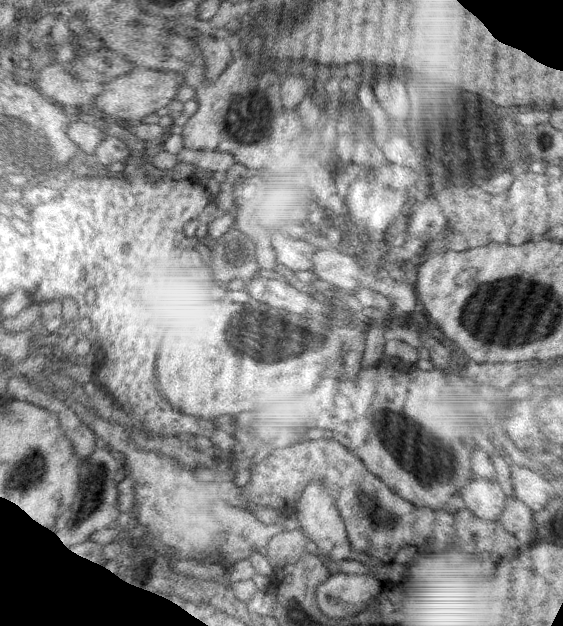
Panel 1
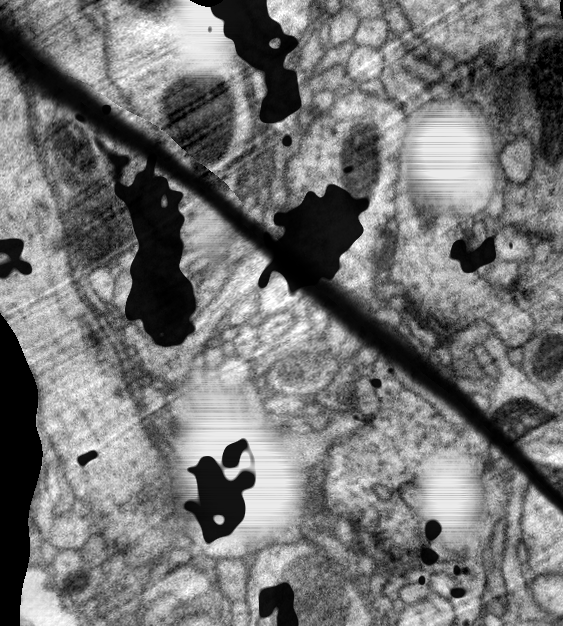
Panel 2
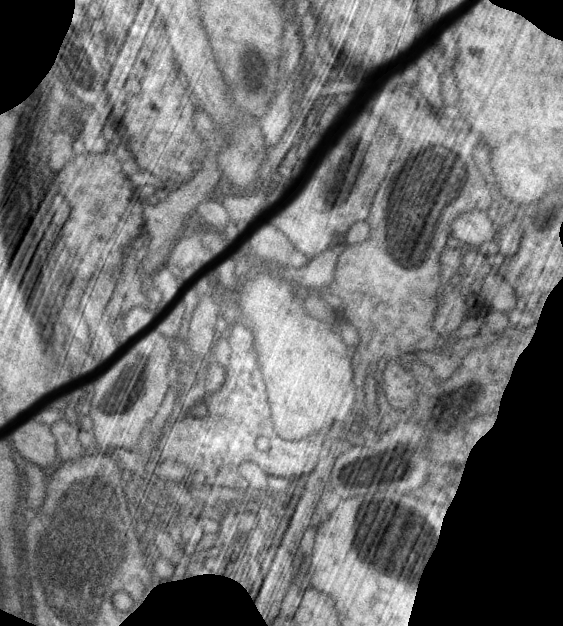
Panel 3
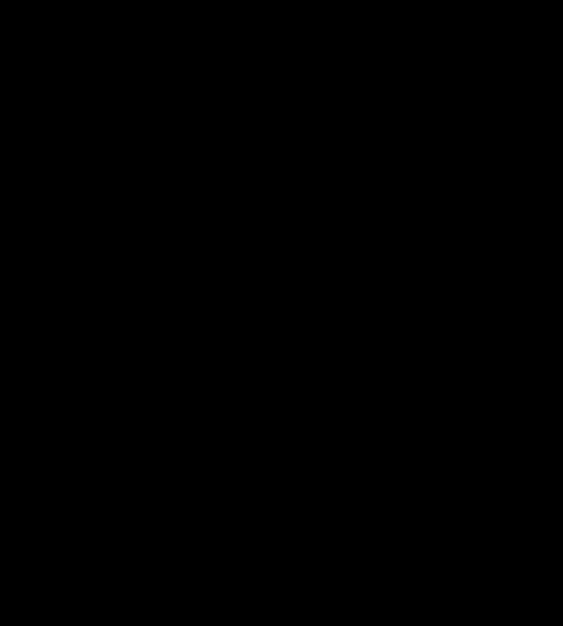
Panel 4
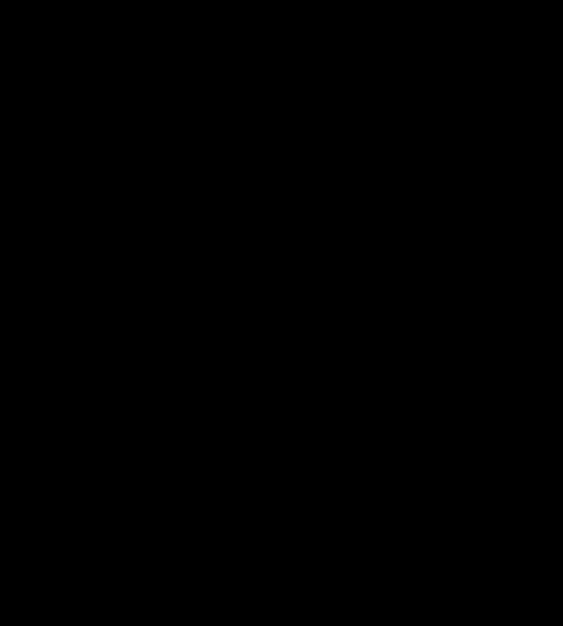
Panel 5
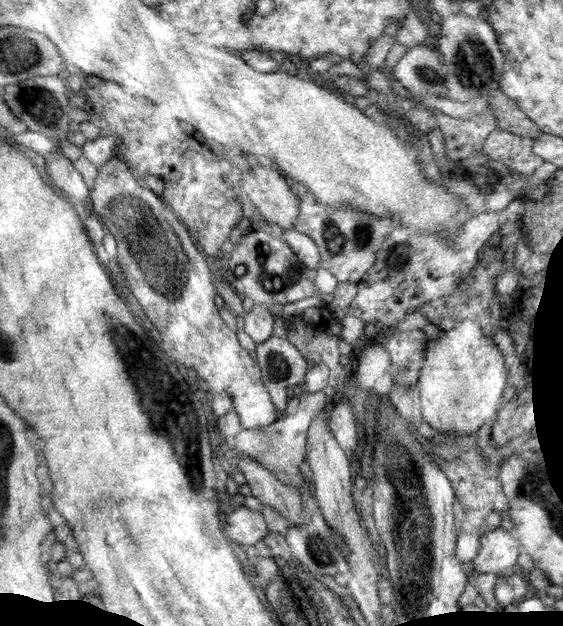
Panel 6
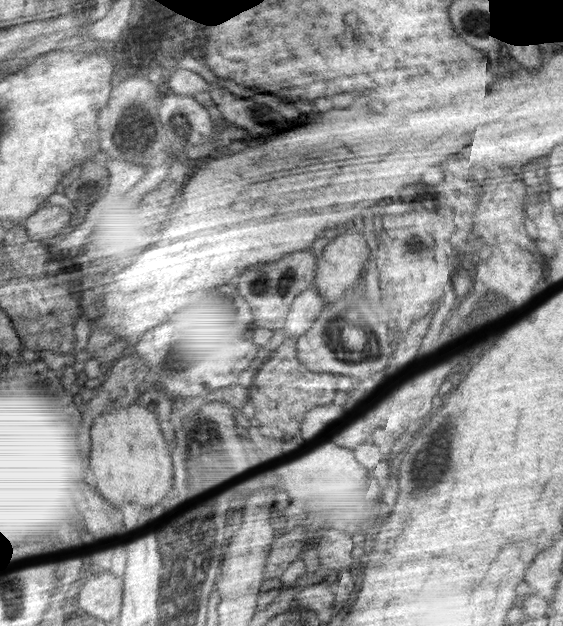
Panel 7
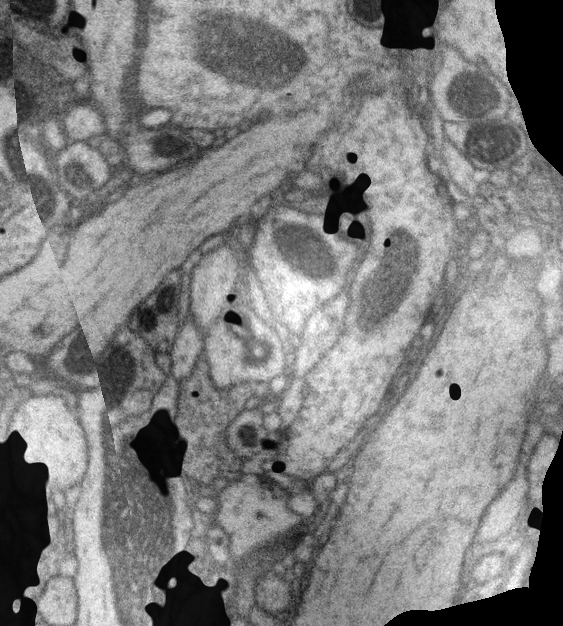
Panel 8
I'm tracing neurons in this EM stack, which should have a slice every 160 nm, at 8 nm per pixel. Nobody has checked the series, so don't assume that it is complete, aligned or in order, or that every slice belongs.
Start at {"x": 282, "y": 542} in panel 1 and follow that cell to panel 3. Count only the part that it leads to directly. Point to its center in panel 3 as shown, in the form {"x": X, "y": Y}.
{"x": 497, "y": 295}

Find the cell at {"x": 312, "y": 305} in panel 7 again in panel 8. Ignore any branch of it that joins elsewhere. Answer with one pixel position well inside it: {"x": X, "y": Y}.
{"x": 188, "y": 343}

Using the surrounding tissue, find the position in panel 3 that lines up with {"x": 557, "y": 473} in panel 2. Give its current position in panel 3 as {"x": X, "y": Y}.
{"x": 421, "y": 522}

